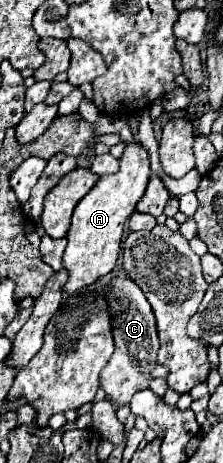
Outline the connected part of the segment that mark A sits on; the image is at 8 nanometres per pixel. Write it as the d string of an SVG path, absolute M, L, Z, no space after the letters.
M126 143L120 157L120 171L114 175L102 175L98 183L82 197L74 209L72 223L68 229L68 245L64 251L64 269L68 271L68 283L64 289L68 293L78 291L94 283L98 277L110 273L116 265L120 239L126 219L134 213L136 203L142 199L150 179L150 155L140 143Z

